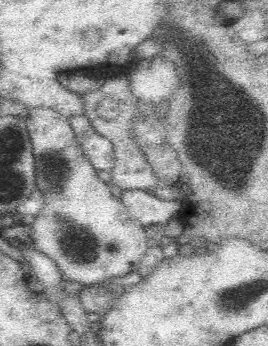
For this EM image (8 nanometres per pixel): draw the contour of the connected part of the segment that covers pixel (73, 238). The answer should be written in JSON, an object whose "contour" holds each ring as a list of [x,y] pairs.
{"contour":[[[51,108],[27,109],[26,117],[27,130],[29,131],[30,142],[32,143],[32,150],[35,157],[34,172],[36,175],[36,189],[41,191],[44,195],[43,205],[39,213],[35,216],[34,222],[30,225],[30,231],[29,235],[26,237],[26,241],[31,247],[44,253],[49,259],[52,259],[56,263],[62,279],[67,282],[90,286],[101,283],[101,281],[107,281],[107,279],[109,279],[109,281],[111,281],[111,279],[113,279],[113,281],[121,281],[128,272],[137,271],[137,265],[139,265],[143,255],[145,255],[146,251],[150,248],[147,242],[147,233],[144,231],[145,227],[143,227],[143,225],[138,225],[133,215],[126,209],[125,204],[111,194],[111,185],[107,182],[103,182],[103,180],[97,176],[97,169],[93,167],[89,158],[85,157],[85,154],[83,154],[81,143],[77,140],[75,133],[72,131],[72,126],[70,125],[71,121],[59,115],[57,111]]]}

